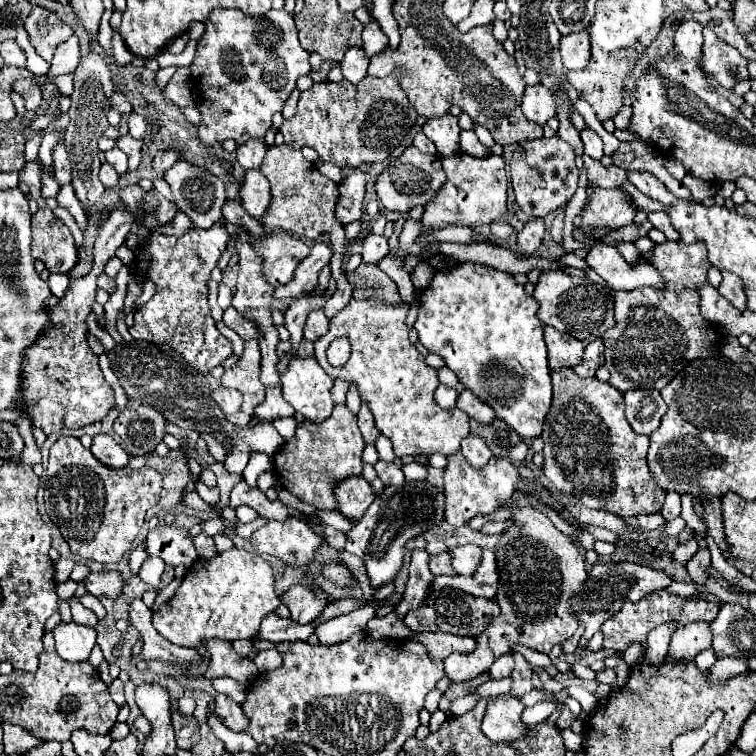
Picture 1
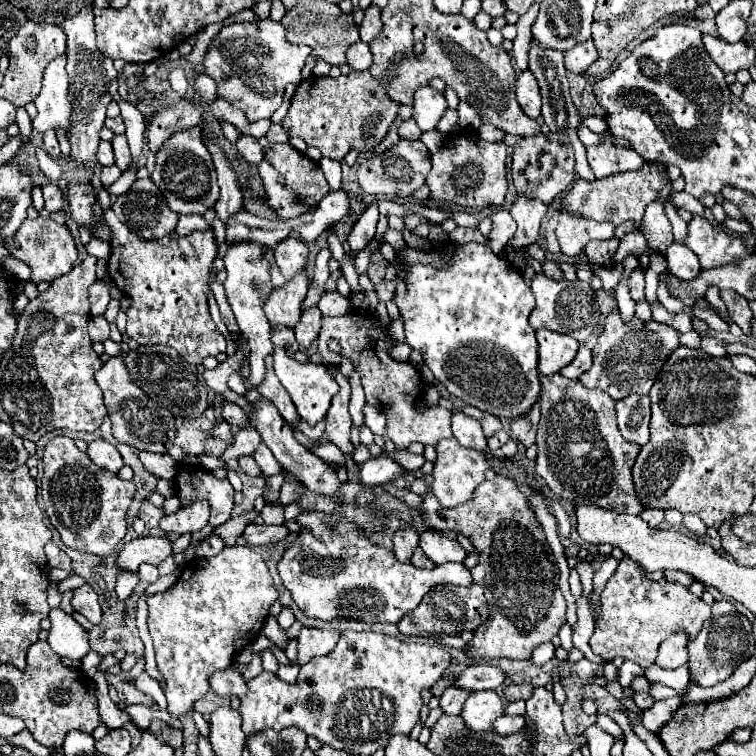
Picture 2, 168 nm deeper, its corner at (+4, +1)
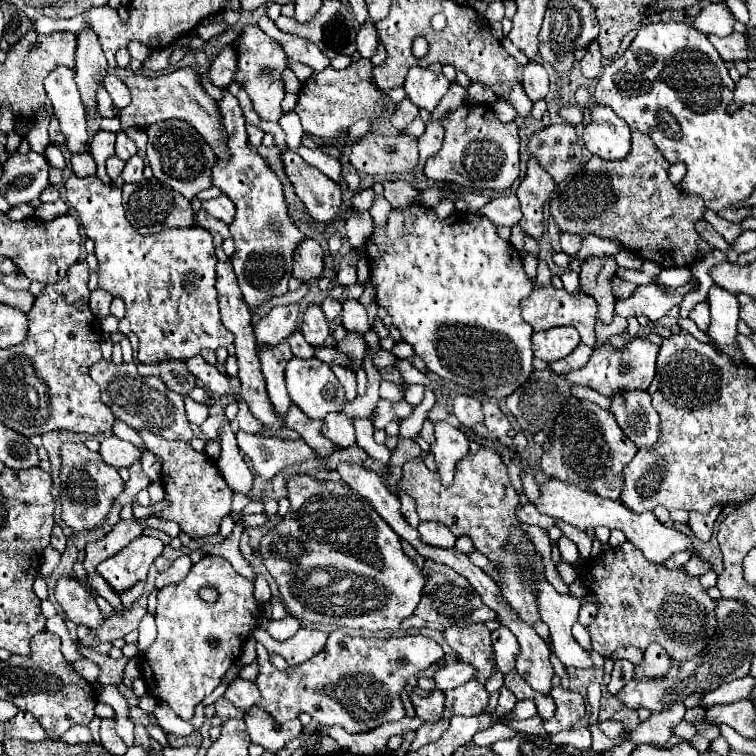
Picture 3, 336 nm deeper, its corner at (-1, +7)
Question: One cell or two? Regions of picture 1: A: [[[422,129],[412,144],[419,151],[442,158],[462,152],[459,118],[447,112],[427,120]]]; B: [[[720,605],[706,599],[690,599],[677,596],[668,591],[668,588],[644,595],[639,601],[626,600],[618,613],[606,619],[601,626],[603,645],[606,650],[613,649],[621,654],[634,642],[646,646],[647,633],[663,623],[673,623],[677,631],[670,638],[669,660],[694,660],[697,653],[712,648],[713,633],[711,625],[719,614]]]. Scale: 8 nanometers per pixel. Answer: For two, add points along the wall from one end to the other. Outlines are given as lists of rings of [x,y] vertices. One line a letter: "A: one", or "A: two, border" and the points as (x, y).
A: two, border (422, 131), (434, 144), (438, 154)
B: two, border (711, 622), (692, 620), (677, 628)

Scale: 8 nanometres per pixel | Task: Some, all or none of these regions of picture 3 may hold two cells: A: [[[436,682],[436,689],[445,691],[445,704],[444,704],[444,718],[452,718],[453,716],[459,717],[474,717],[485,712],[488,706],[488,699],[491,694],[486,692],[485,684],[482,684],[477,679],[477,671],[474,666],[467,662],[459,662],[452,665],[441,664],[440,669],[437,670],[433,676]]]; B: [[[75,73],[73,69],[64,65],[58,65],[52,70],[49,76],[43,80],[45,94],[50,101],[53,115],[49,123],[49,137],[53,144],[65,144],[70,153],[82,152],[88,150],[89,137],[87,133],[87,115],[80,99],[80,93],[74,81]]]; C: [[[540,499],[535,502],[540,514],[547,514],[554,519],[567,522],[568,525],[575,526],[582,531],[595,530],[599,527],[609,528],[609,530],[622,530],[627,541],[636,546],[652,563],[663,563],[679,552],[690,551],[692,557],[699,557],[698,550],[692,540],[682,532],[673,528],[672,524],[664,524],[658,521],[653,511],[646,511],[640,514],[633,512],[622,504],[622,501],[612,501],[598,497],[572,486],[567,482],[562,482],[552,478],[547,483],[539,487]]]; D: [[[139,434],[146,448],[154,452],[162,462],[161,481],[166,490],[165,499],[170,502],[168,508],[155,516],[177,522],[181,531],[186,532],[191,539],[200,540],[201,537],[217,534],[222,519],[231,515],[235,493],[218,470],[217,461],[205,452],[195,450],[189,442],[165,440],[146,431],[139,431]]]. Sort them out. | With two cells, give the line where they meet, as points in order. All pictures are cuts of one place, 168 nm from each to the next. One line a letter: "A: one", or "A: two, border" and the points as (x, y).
A: two, border (476, 679), (460, 685), (445, 691)
B: two, border (52, 116), (58, 122), (59, 130), (64, 137), (65, 143)
C: one
D: one

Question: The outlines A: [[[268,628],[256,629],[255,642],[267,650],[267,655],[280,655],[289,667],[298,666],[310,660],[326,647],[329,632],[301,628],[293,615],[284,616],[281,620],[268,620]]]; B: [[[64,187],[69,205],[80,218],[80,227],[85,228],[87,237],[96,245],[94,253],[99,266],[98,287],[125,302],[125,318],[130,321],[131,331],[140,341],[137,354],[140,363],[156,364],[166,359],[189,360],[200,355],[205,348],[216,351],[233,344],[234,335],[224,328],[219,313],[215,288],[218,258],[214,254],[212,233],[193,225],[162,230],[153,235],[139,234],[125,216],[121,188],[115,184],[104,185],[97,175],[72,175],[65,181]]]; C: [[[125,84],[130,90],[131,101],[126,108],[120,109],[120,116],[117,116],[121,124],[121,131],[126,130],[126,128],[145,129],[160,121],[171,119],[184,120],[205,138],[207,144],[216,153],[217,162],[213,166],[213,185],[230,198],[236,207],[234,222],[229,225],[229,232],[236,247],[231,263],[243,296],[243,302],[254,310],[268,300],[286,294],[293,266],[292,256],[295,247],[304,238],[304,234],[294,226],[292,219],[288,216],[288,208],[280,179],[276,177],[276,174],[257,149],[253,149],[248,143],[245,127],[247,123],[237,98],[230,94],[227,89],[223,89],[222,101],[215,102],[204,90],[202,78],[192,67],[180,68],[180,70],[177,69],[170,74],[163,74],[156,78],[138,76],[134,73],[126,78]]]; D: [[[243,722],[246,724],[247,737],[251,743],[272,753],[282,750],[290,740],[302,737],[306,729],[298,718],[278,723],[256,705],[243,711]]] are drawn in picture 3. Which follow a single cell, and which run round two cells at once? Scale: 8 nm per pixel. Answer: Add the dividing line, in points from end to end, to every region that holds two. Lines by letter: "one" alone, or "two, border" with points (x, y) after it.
A: two, border (300, 628), (283, 641), (271, 637), (266, 629)
B: one
C: two, border (219, 103), (218, 109), (222, 116), (229, 157), (224, 160), (217, 159)
D: one

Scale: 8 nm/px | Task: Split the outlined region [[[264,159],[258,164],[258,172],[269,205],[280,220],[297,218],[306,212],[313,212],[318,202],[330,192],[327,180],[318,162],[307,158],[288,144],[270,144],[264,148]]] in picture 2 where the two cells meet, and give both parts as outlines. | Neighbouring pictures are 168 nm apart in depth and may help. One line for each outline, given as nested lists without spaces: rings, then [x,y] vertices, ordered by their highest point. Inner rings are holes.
[[[269,143],[263,153],[264,159],[282,174],[285,183],[298,192],[307,204],[317,205],[330,192],[320,164],[292,148],[289,143]]]
[[[263,159],[258,164],[258,172],[266,193],[267,205],[269,205],[280,220],[297,218],[306,212],[313,212],[316,205],[307,204],[301,199],[301,195],[285,183],[282,174],[275,167]]]

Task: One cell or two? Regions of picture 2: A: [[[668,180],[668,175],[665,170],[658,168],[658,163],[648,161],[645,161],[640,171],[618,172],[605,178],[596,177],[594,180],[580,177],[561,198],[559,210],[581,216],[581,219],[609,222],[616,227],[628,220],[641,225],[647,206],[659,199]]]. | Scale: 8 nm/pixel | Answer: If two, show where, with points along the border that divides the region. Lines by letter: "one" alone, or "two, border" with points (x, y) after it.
A: one

